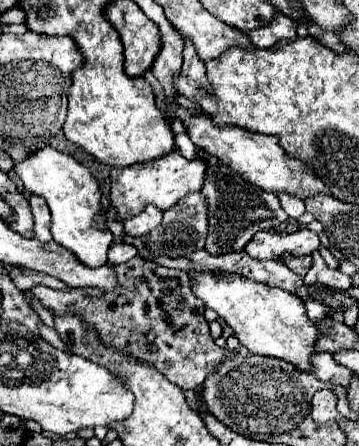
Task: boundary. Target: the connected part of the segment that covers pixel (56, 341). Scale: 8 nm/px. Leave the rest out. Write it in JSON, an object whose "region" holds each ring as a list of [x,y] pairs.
{"region":[[[43,323],[39,324],[38,329],[39,329],[39,335],[49,344],[51,344],[52,346],[54,346],[58,349],[61,349],[69,354],[72,354],[72,352],[69,350],[67,344],[60,339],[58,333],[55,331],[55,329],[48,327]]]}

